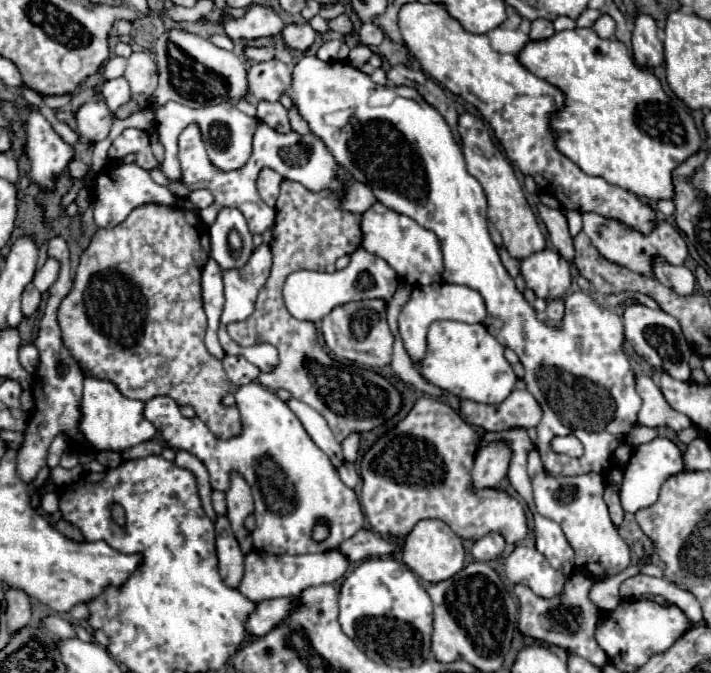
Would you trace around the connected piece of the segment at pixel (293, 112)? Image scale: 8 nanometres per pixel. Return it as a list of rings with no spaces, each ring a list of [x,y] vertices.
[[[296,106],[290,108],[290,124],[292,124],[292,130],[298,130],[298,134],[306,134],[306,132],[310,132],[308,122],[300,116],[300,112],[298,112]]]

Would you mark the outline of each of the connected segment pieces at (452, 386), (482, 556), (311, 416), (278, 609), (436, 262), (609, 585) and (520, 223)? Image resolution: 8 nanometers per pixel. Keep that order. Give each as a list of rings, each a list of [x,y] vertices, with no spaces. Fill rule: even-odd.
[[[436,320],[428,330],[428,348],[420,374],[434,386],[480,404],[500,404],[514,388],[516,376],[504,358],[504,346],[484,328],[484,324],[464,324]]]
[[[490,532],[490,534],[486,534],[486,536],[482,536],[482,538],[478,538],[478,540],[474,542],[474,546],[472,546],[472,556],[474,556],[476,560],[482,560],[482,562],[494,560],[496,556],[502,554],[504,546],[506,546],[504,538],[502,538],[500,534],[496,534],[496,532]]]
[[[292,398],[288,400],[288,406],[290,410],[298,416],[298,420],[302,422],[302,426],[306,428],[308,436],[314,440],[314,444],[330,458],[330,462],[340,468],[342,462],[344,462],[344,456],[342,456],[342,446],[340,442],[334,438],[328,422],[310,406],[306,406],[304,402]]]
[[[274,598],[274,600],[258,602],[256,610],[244,622],[248,636],[258,638],[270,632],[278,622],[282,622],[282,618],[286,618],[290,606],[294,606],[294,598]]]
[[[380,202],[362,214],[362,248],[384,258],[398,272],[398,276],[412,286],[426,286],[440,280],[442,252],[436,234],[422,228],[412,218],[382,206]]]
[[[642,558],[638,564],[628,566],[624,572],[616,574],[616,576],[612,576],[612,578],[608,578],[608,580],[596,582],[594,588],[590,590],[590,598],[592,598],[592,602],[594,602],[596,606],[600,606],[602,610],[606,610],[606,612],[616,610],[616,608],[622,604],[622,598],[620,598],[620,594],[618,594],[620,584],[622,584],[626,578],[638,574],[638,568],[640,568],[642,564],[646,564],[646,558]]]
[[[462,114],[458,120],[458,132],[462,136],[462,150],[466,156],[466,164],[468,164],[468,172],[482,184],[484,194],[488,198],[488,220],[498,228],[498,232],[502,234],[504,246],[510,252],[510,256],[522,260],[538,250],[546,248],[546,240],[544,234],[540,232],[540,226],[536,222],[534,212],[530,210],[522,186],[512,170],[512,164],[504,158],[504,154],[492,144],[488,128],[474,118],[472,114]]]

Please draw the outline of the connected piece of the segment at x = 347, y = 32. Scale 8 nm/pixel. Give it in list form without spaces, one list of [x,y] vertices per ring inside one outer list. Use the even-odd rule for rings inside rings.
[[[342,14],[342,16],[338,16],[336,20],[328,22],[328,26],[330,26],[336,34],[340,34],[340,36],[352,36],[352,34],[354,34],[354,24],[352,24],[352,20],[350,20],[346,14]]]

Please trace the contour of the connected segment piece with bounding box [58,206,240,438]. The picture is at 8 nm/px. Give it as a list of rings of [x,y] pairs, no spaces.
[[[142,206],[122,222],[122,226],[114,226],[110,230],[98,228],[94,238],[90,240],[90,246],[82,252],[80,264],[76,270],[74,278],[74,288],[72,292],[62,300],[58,308],[58,322],[62,328],[62,338],[64,344],[70,348],[74,358],[84,370],[90,370],[90,374],[98,374],[98,378],[110,378],[118,386],[118,390],[128,396],[128,398],[138,398],[138,400],[150,400],[156,396],[170,396],[176,400],[178,406],[192,406],[196,410],[196,416],[206,422],[206,426],[218,436],[218,438],[232,438],[240,430],[240,414],[236,408],[228,408],[222,404],[222,398],[230,392],[232,384],[224,372],[224,366],[218,358],[214,358],[206,346],[204,346],[204,328],[206,328],[206,314],[202,310],[202,296],[200,296],[200,274],[202,266],[210,258],[210,236],[208,236],[208,224],[202,222],[202,218],[186,208],[174,208],[170,210],[168,206]]]

